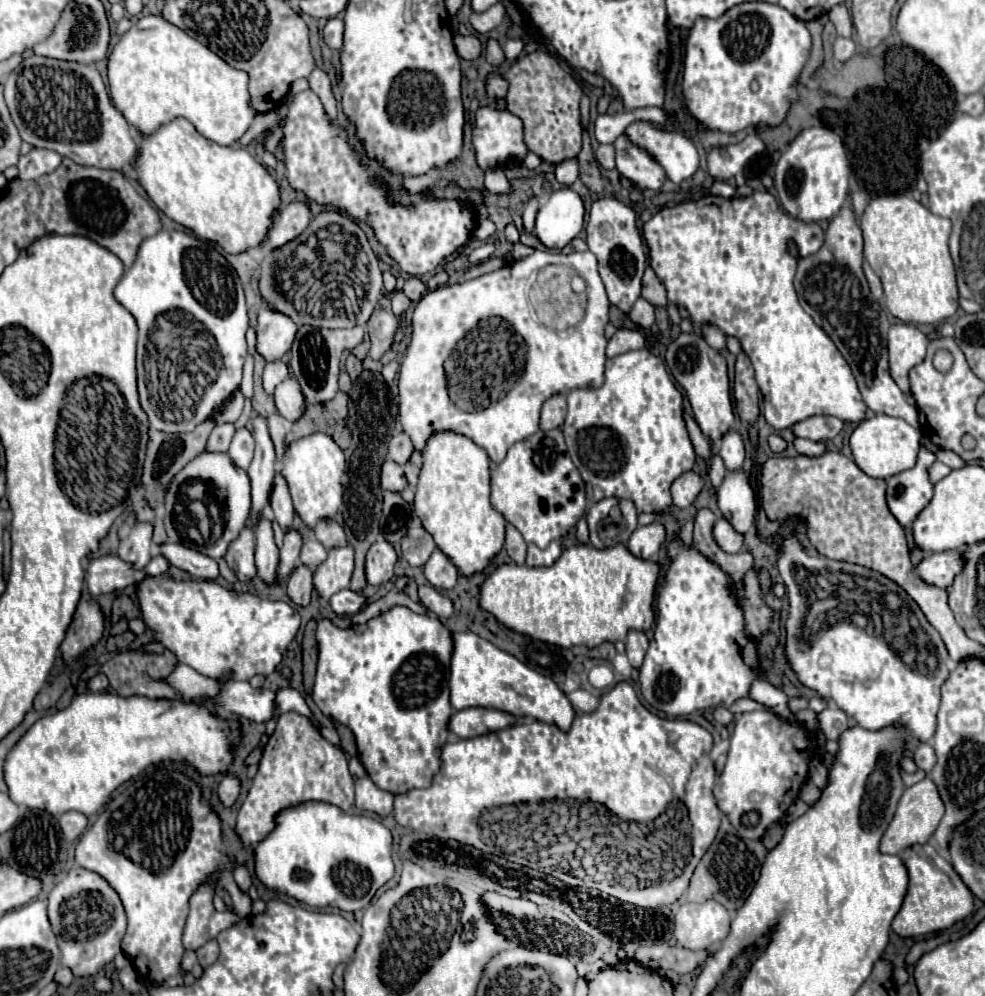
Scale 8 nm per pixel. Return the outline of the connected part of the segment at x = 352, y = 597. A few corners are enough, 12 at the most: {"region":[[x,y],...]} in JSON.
{"region":[[343,589],[329,607],[337,615],[353,615],[365,605],[365,595]]}

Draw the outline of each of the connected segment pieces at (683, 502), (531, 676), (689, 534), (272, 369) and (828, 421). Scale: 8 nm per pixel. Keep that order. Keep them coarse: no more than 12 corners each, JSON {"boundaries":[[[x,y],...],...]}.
{"boundaries":[[[687,471],[671,485],[673,505],[689,507],[703,479]],[[453,633],[450,703],[569,731],[551,677],[473,633]],[[694,518],[679,529],[683,547],[691,549]],[[283,361],[265,365],[263,387],[273,395],[281,381],[289,377]],[[809,417],[791,427],[795,437],[831,441],[837,417]]]}

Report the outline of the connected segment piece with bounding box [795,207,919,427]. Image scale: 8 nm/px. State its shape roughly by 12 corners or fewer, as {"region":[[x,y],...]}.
{"region":[[849,207],[799,259],[799,305],[847,359],[867,407],[919,427],[889,375]]}

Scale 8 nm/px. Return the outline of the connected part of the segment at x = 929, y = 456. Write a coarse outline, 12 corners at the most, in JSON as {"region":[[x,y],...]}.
{"region":[[921,449],[913,469],[887,479],[887,505],[903,527],[933,497],[935,455]]}

